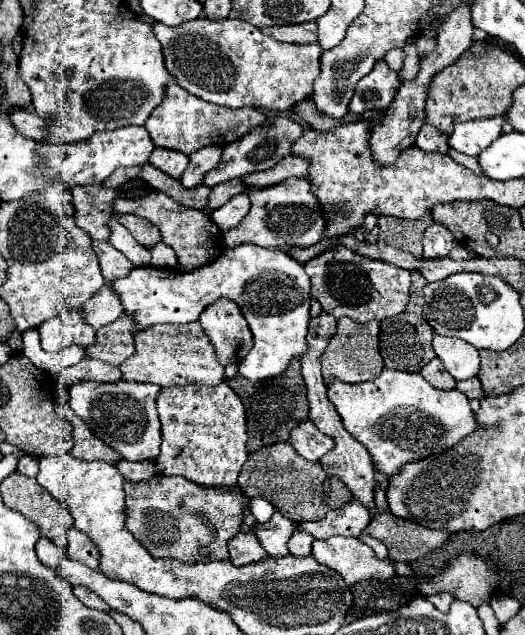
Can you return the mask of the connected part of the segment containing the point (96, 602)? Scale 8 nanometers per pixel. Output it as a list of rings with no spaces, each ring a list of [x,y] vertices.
[[[75,586],[73,588],[73,594],[85,604],[85,606],[91,606],[91,608],[97,608],[97,610],[109,610],[109,606],[93,592],[93,590],[89,590],[89,588],[85,588],[85,586]]]

